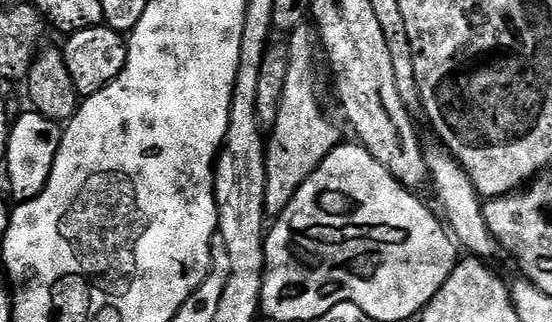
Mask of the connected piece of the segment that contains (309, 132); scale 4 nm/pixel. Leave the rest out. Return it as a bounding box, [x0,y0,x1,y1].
[266,27,342,215]

